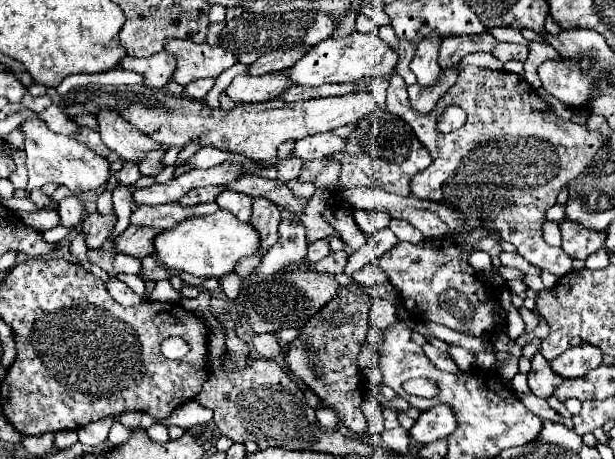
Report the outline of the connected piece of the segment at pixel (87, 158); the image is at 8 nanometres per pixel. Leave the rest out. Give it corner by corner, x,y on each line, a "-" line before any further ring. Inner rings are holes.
37,117
27,119
21,129
25,135
25,153
27,153
27,169
29,169
27,197
33,187
41,187
51,181
57,185
65,185
67,189
77,193
77,191
95,191
111,179
111,163
105,157
93,153
87,145
79,143
77,139
49,131
45,123

